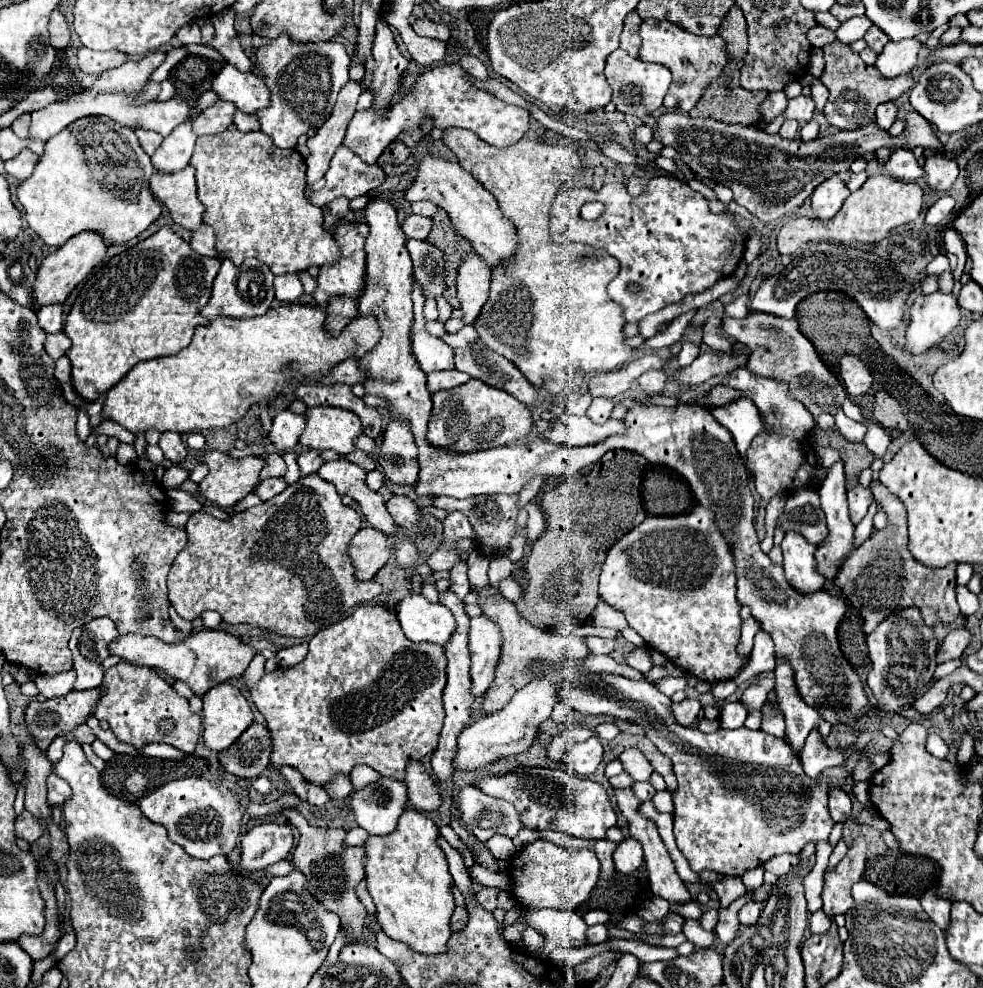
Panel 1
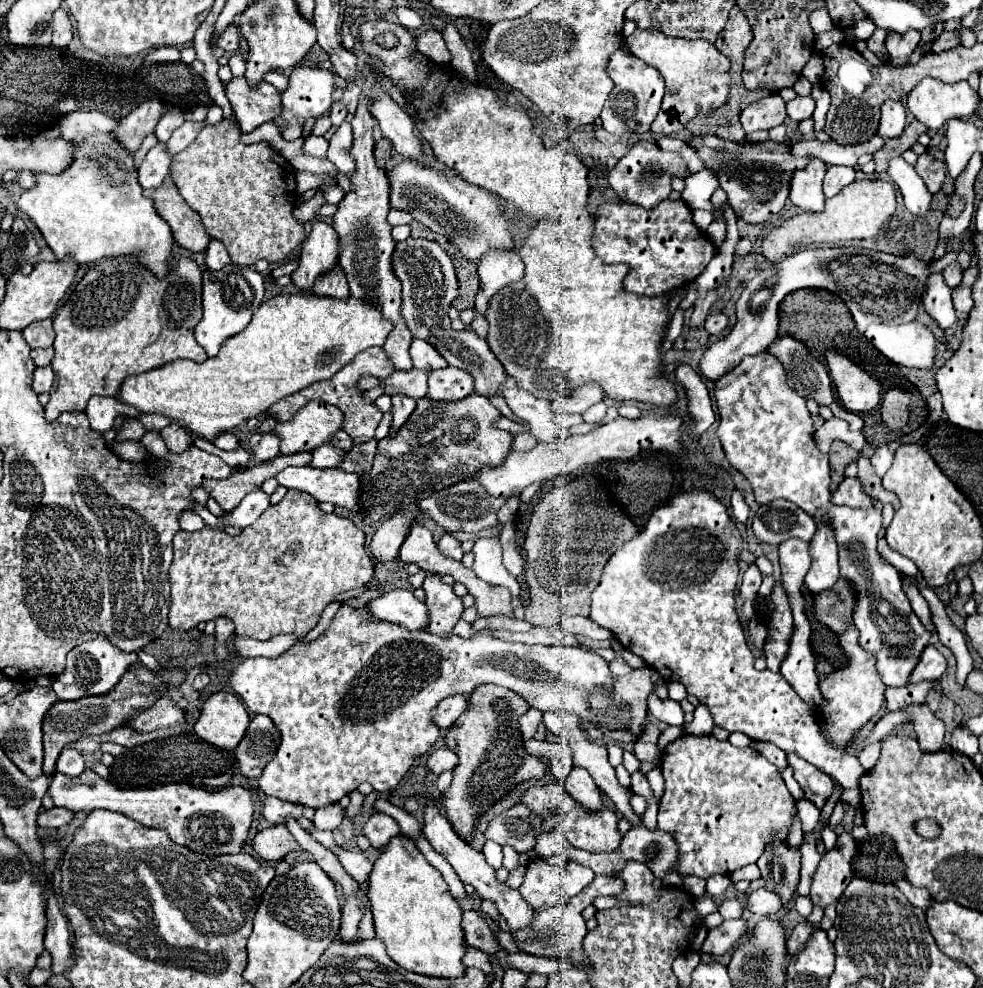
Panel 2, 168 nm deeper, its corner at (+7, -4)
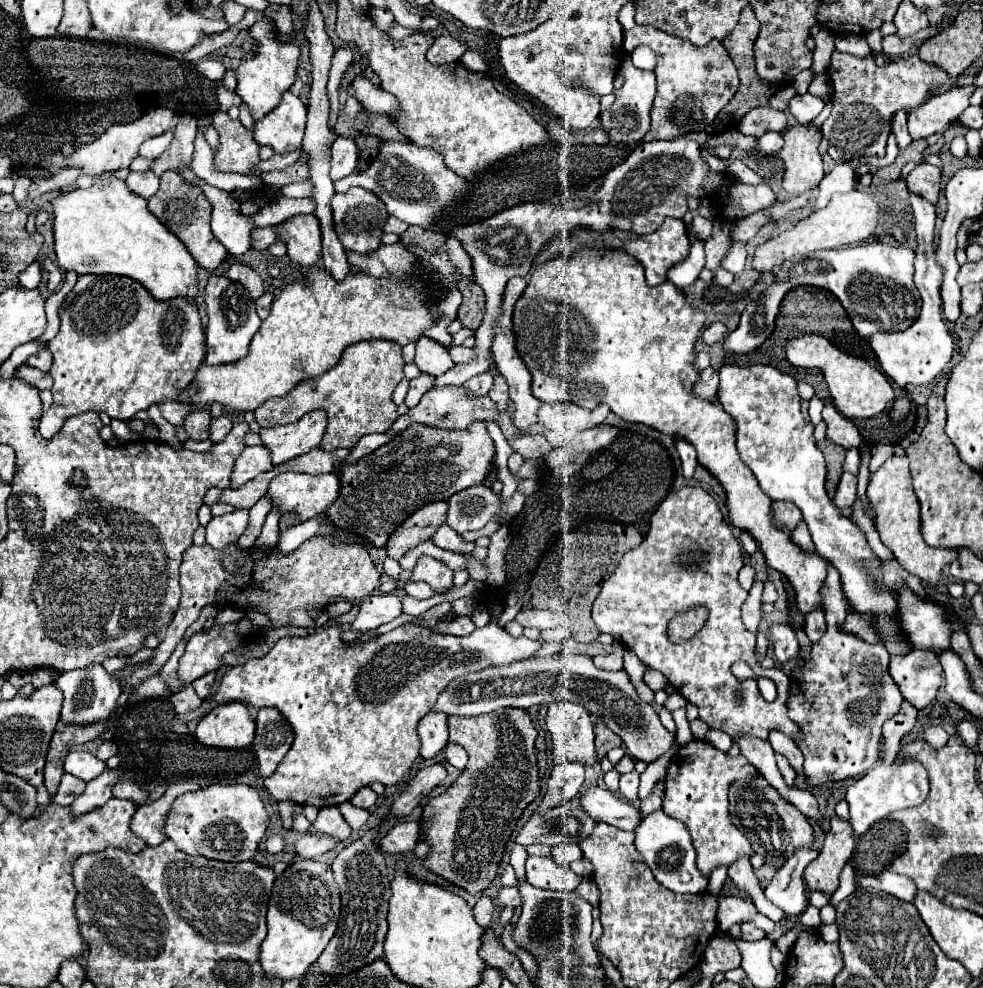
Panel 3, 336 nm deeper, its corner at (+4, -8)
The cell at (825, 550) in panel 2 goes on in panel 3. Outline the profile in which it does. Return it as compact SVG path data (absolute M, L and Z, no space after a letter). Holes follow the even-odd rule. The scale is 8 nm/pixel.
M828 562L828 576L820 588L822 608L826 612L828 630L812 646L810 660L790 676L788 712L804 732L804 740L796 740L804 754L804 774L810 786L862 776L870 770L882 748L882 724L892 718L904 702L894 684L888 662L890 656L882 642L866 642L858 636L842 632L842 624L852 610L840 584L840 574Z

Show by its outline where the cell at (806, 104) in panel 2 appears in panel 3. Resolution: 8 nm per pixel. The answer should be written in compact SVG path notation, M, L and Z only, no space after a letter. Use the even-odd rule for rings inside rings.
M798 94L790 100L790 112L800 124L810 124L824 108L824 100L812 94Z

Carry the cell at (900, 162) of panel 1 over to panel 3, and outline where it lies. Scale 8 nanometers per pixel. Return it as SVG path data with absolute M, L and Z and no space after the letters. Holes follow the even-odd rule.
M910 192L910 204L912 204L914 220L916 220L916 234L918 234L918 248L916 248L916 272L914 272L914 284L920 290L922 296L922 312L918 320L904 332L876 332L870 338L870 346L876 352L882 370L898 384L928 384L936 376L942 374L944 366L952 358L952 336L946 328L946 322L942 320L940 310L940 296L938 296L938 284L942 280L942 272L938 270L938 264L934 264L934 226L936 226L936 210L934 204L924 200L922 196Z

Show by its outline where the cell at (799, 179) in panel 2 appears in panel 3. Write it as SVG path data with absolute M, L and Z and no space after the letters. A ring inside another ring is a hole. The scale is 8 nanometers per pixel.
M796 124L784 132L784 148L776 156L786 164L782 188L788 194L798 196L810 192L824 178L822 156L818 152L820 136L822 134L814 124Z

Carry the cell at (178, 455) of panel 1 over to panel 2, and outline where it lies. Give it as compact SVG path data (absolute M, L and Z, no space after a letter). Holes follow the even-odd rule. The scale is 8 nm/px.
M169 424L167 428L161 430L161 436L169 448L169 452L173 454L179 454L179 452L185 452L187 446L191 446L191 436L185 428L181 428L179 424Z

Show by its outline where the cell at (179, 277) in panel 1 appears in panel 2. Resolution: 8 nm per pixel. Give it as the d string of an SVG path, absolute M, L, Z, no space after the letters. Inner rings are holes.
M181 258L177 268L171 270L171 274L165 278L165 280L155 280L155 276L151 276L151 272L147 268L143 268L141 264L133 262L133 260L101 260L97 262L95 266L91 266L87 270L87 274L81 278L81 282L75 286L75 290L71 292L69 300L55 312L53 316L53 330L55 330L55 342L53 342L53 350L55 350L55 356L51 360L51 368L55 372L55 380L53 380L53 386L51 386L51 400L49 404L45 406L45 420L53 422L57 420L57 416L61 412L83 412L85 406L87 406L87 400L95 394L99 396L113 396L117 398L119 396L119 388L123 384L123 380L127 376L137 376L137 374L143 374L143 372L149 372L153 368L159 368L167 362L173 362L173 360L179 360L179 358L189 358L197 364L205 362L207 360L207 354L203 348L199 348L195 336L193 336L193 328L197 326L197 322L201 320L201 270L197 268L197 264L189 258Z

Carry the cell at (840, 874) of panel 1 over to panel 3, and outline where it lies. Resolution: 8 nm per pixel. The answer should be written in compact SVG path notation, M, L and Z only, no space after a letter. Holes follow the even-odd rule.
M834 816L830 820L830 830L826 832L824 846L816 860L812 860L804 870L804 880L808 888L814 892L834 894L840 882L840 872L852 858L856 848L856 838L852 834L852 826Z

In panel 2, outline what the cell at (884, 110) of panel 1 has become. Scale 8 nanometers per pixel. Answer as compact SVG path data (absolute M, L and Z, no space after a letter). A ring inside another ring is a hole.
M887 100L881 108L881 122L879 122L879 136L883 138L897 138L905 130L905 108L901 102Z

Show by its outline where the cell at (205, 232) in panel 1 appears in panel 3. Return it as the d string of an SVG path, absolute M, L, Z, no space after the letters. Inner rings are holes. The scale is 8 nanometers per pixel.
M232 262L232 264L230 264L230 268L226 270L226 276L228 276L228 278L232 278L232 280L242 282L242 284L248 288L250 296L254 296L254 298L260 298L260 296L264 294L262 278L260 278L252 268L248 268L246 264Z

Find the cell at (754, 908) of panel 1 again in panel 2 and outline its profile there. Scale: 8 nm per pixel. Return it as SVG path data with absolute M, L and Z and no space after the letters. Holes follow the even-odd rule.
M763 886L763 888L755 890L755 892L751 892L751 896L747 898L747 908L757 916L767 918L767 916L773 916L773 914L781 912L785 906L783 906L781 898L773 890Z

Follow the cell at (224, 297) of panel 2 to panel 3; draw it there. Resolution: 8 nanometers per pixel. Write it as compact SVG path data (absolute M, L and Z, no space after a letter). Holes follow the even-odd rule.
M212 274L204 290L204 302L208 314L206 364L228 364L246 356L248 344L260 328L260 318L256 314L256 300L248 294L248 290L242 284L226 276Z

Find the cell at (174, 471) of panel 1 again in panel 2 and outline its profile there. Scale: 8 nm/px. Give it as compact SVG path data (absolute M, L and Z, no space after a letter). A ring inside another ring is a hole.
M255 490L249 492L241 504L229 512L225 512L223 516L213 516L207 508L203 508L201 504L195 502L195 512L205 520L207 526L223 530L227 526L235 526L235 528L247 528L251 526L265 510L269 508L269 496L263 490Z

